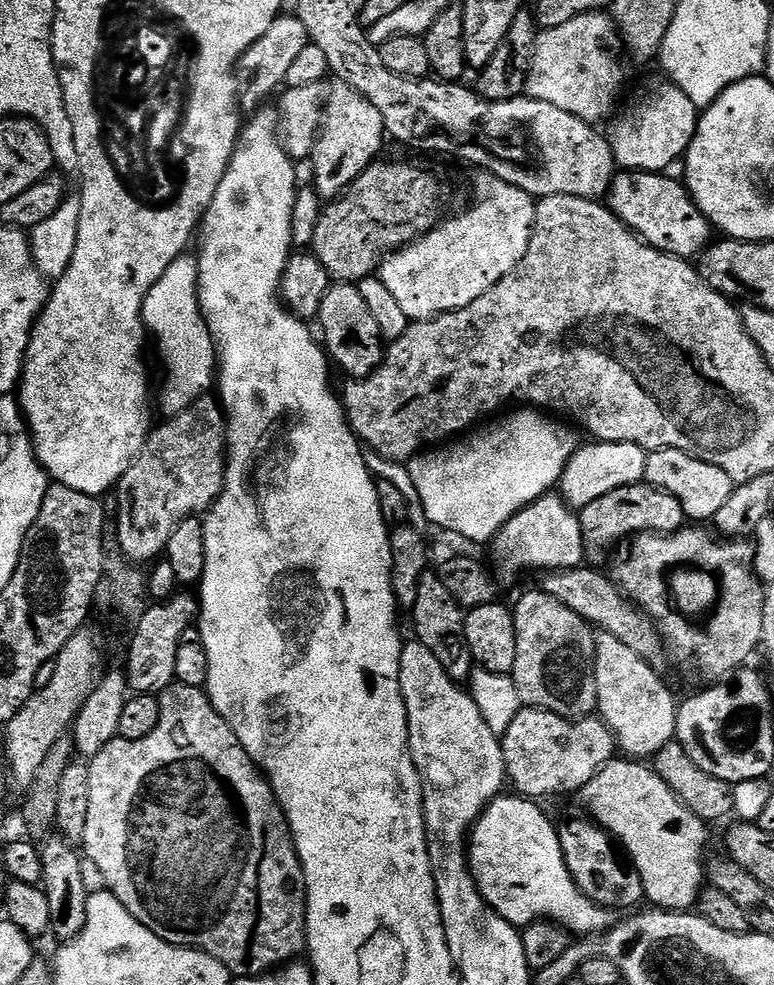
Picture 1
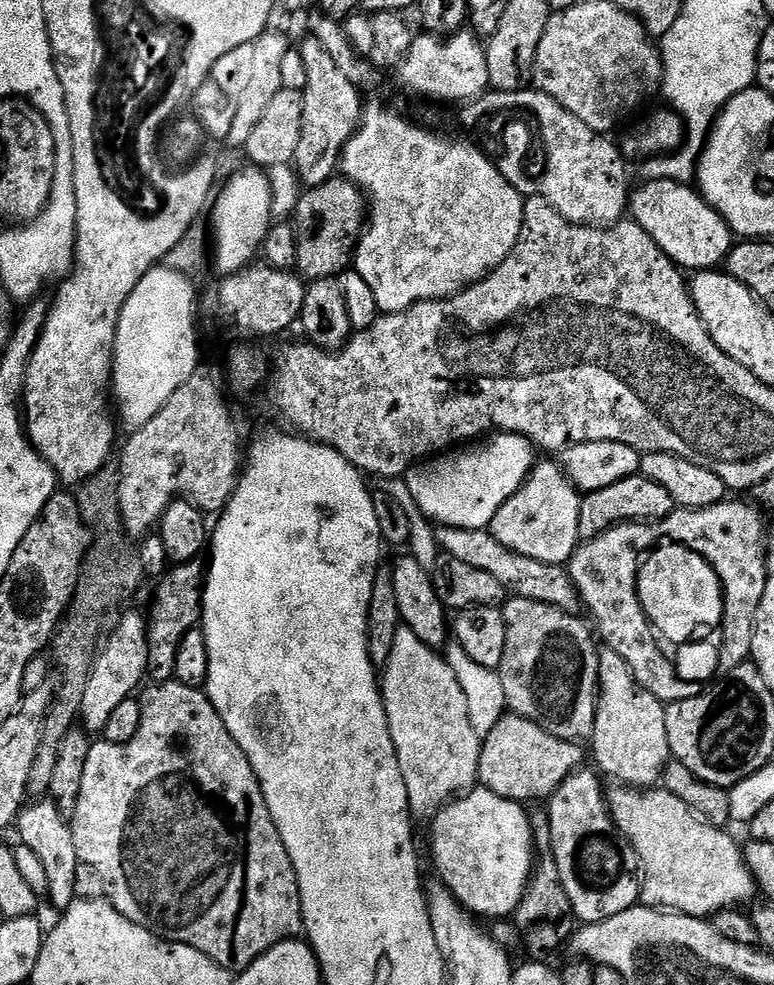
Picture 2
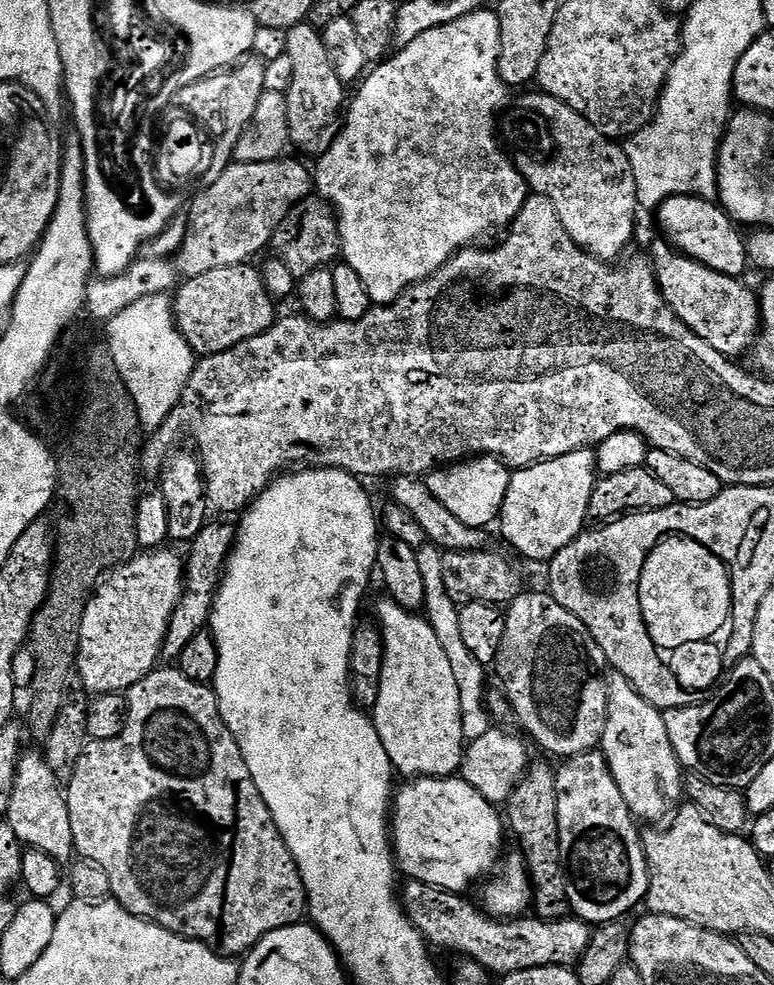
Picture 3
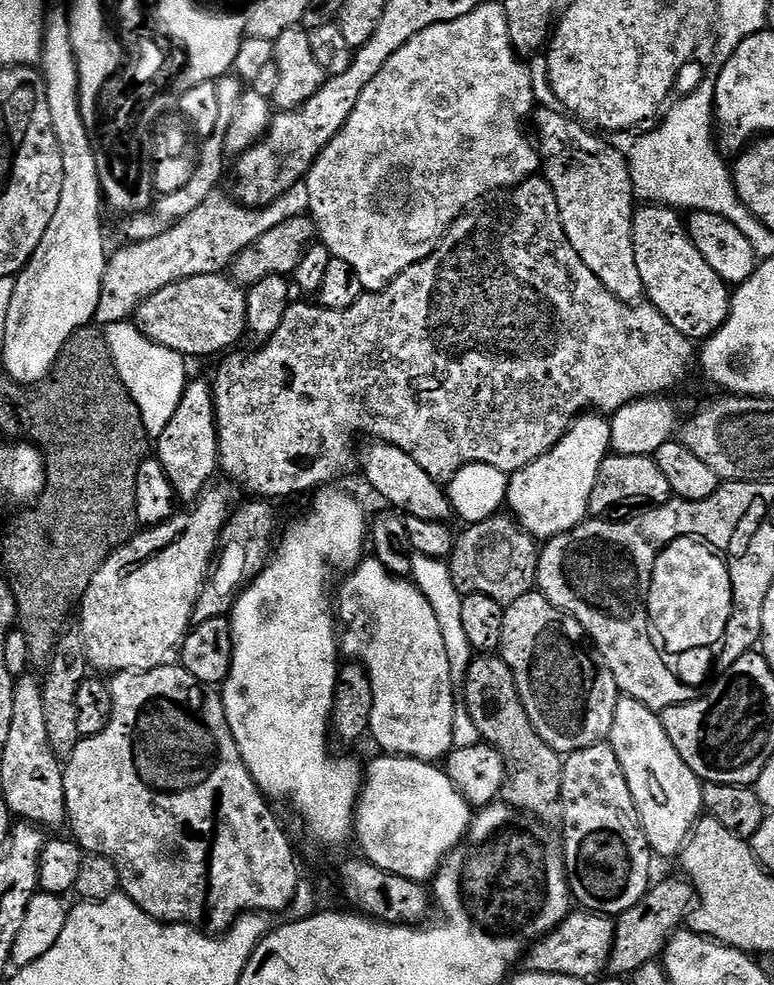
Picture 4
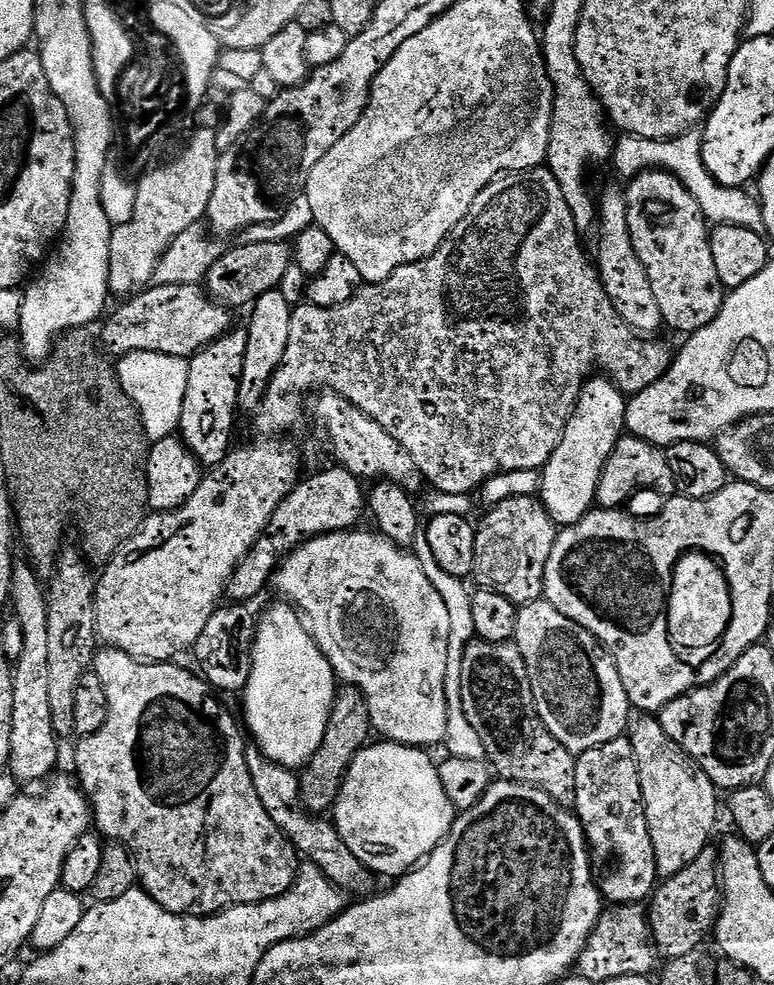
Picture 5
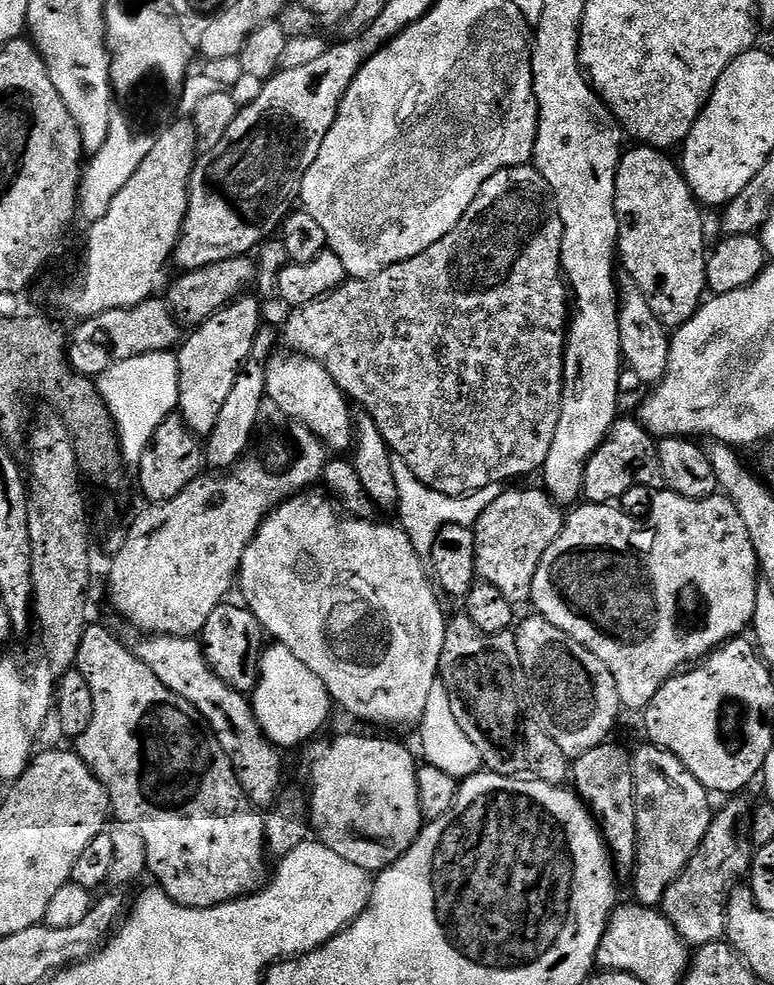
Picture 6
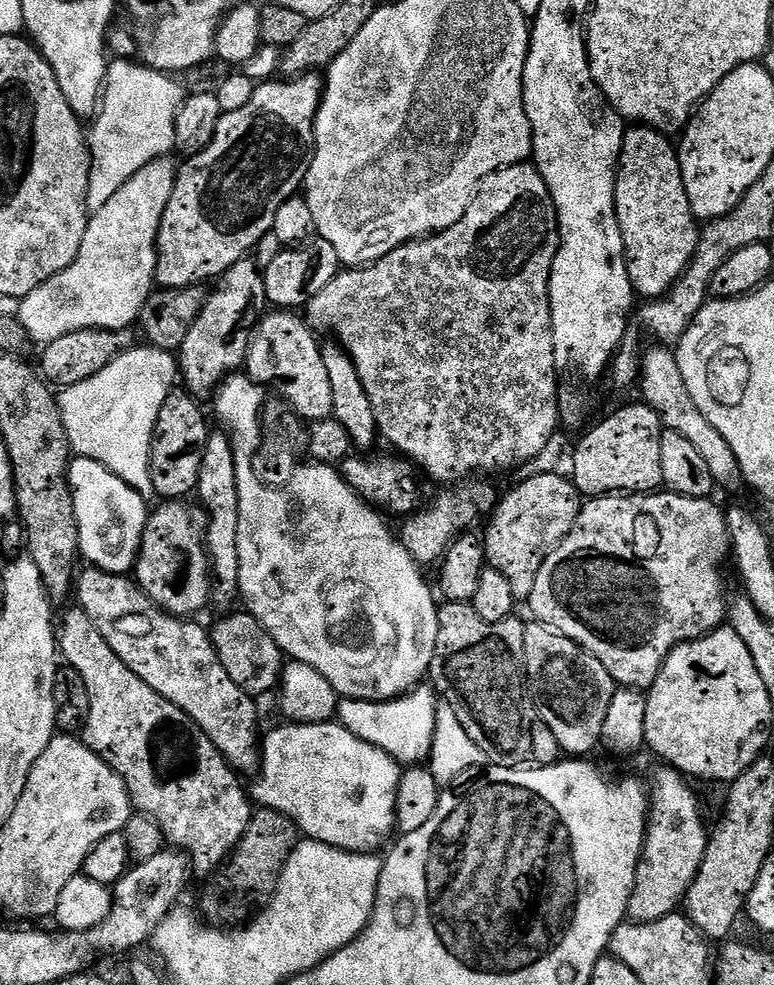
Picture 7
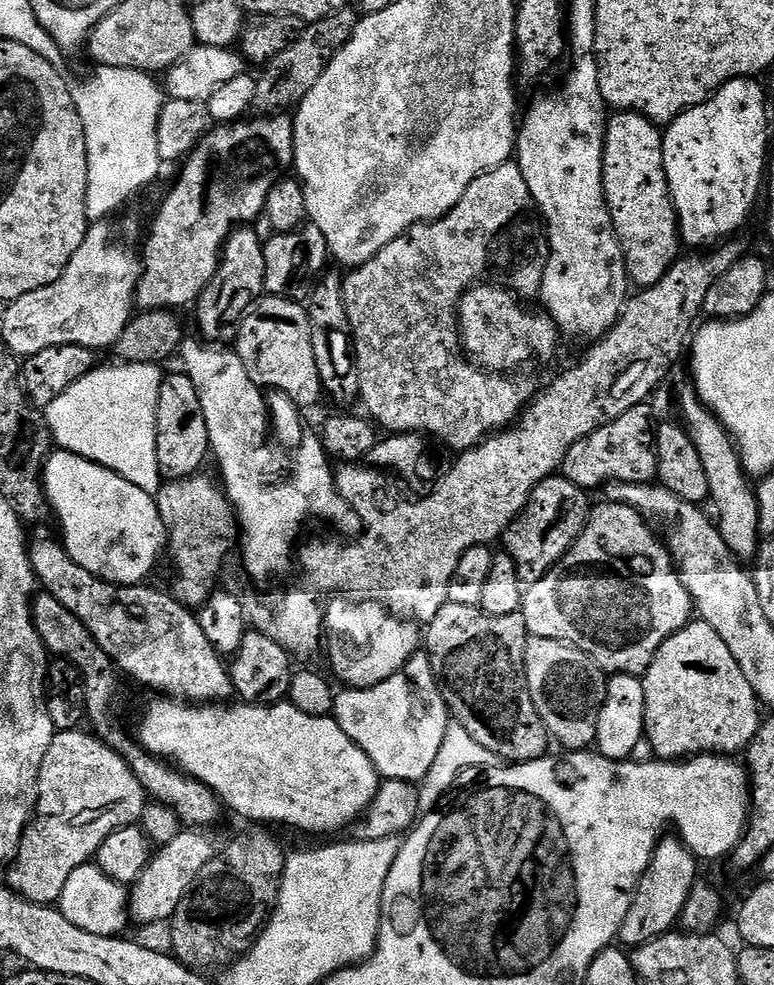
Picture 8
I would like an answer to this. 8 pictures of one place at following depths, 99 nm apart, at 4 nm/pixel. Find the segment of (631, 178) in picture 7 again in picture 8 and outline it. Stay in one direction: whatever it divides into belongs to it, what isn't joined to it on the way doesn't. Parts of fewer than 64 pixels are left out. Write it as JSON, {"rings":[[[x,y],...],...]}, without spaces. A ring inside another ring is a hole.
{"rings":[[[617,111],[609,115],[602,182],[612,225],[624,251],[629,281],[637,289],[649,288],[664,277],[682,252],[680,221],[676,219],[666,178],[661,129],[636,112]]]}

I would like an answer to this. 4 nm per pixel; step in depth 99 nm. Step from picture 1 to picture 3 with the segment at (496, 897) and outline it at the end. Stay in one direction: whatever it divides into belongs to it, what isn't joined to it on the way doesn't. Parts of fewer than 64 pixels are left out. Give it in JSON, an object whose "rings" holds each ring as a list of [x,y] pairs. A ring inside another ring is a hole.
{"rings":[[[463,778],[409,779],[401,788],[399,785],[390,813],[397,869],[403,875],[405,872],[408,880],[421,880],[447,892],[467,893],[467,888],[475,880],[483,881],[501,859],[506,824],[496,812],[497,805],[482,798]]]}

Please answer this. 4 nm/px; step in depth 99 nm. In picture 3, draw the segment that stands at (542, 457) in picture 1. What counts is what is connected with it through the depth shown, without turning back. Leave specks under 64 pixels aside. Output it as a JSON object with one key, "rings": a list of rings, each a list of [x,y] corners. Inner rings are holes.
{"rings":[[[478,456],[461,460],[451,466],[437,468],[426,476],[430,494],[454,514],[454,518],[462,518],[466,526],[487,529],[488,523],[495,521],[504,504],[504,495],[508,489],[510,469],[502,460],[495,456]]]}

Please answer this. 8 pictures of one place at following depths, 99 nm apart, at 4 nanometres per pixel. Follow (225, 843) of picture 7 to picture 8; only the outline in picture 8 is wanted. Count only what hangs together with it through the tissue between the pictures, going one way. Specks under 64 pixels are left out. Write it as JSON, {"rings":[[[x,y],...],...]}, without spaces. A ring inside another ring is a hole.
{"rings":[[[41,591],[32,601],[32,621],[34,630],[38,630],[38,638],[42,638],[49,653],[53,657],[69,660],[84,677],[84,693],[90,720],[96,723],[95,731],[106,738],[107,744],[119,756],[123,756],[130,770],[134,770],[138,782],[142,782],[145,793],[153,801],[173,808],[185,825],[212,826],[222,811],[220,798],[215,792],[211,792],[201,780],[193,780],[191,776],[185,776],[183,772],[170,766],[169,761],[150,755],[133,737],[131,740],[122,729],[112,728],[112,712],[108,707],[115,702],[116,695],[120,692],[121,677],[112,659],[101,650],[98,642],[94,642],[90,630],[86,630],[86,626],[82,626],[82,622],[78,622],[78,618],[70,614],[70,610],[62,606],[62,602],[58,602],[58,598],[45,591]]]}

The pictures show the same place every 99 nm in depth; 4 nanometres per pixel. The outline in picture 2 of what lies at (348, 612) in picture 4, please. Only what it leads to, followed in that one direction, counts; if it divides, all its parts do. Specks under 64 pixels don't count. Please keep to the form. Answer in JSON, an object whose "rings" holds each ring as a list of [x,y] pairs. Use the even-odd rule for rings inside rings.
{"rings":[[[401,626],[396,631],[394,650],[390,650],[388,663],[383,665],[382,668],[382,695],[384,697],[386,718],[390,722],[390,738],[394,738],[394,750],[398,754],[398,766],[402,766],[402,778],[406,778],[406,790],[408,791],[409,801],[433,800],[436,806],[440,806],[445,802],[451,801],[453,798],[459,797],[461,794],[471,792],[473,788],[477,787],[480,779],[480,746],[482,738],[471,726],[470,715],[467,710],[466,694],[462,692],[462,686],[458,684],[458,680],[454,676],[454,672],[448,665],[445,657],[437,649],[426,646],[426,642],[422,642],[422,638],[418,638],[418,634],[414,634],[414,630]]]}

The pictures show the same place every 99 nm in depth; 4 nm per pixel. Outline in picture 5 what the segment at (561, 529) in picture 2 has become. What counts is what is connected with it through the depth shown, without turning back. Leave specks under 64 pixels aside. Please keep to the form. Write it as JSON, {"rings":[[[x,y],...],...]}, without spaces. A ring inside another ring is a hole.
{"rings":[[[600,379],[590,381],[581,390],[572,408],[572,417],[559,433],[556,447],[538,476],[539,503],[544,512],[560,526],[574,524],[588,515],[596,499],[596,484],[600,481],[606,453],[618,440],[616,422],[621,421],[626,400],[611,380]]]}

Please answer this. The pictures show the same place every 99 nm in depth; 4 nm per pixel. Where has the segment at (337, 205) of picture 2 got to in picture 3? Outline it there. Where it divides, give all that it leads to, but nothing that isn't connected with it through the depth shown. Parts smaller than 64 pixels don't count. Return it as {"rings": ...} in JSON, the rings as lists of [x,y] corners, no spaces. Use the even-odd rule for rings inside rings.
{"rings":[[[311,194],[298,202],[282,219],[272,236],[270,248],[276,251],[273,252],[275,259],[282,261],[290,274],[298,278],[310,274],[316,268],[331,265],[341,255],[340,222],[335,208],[319,195]]]}

